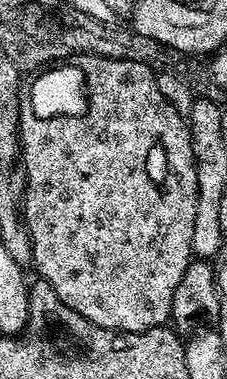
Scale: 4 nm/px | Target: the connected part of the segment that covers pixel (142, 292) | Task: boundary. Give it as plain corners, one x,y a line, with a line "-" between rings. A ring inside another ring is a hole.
72,56
40,72
43,73
32,82
31,93
28,96
26,93
25,99
22,101
19,109
19,150
23,169
27,175
27,183
23,185
23,210
21,215
24,224
27,225
27,233
31,235
30,263
32,265
35,264
36,270
39,271
39,274
37,274
38,279
49,282
49,286
57,294
57,298
61,302
65,302
65,306
69,306
69,310
81,314
86,320
93,322
97,326
108,328
114,332
144,332
150,328
158,328
166,325
171,319
173,290
177,290
177,282
181,282
185,270
189,267
193,259
191,243
193,242
193,218
197,218
197,166
195,165
191,129
188,121
167,101
165,94
161,94
161,90
157,90
157,82
155,81
156,73
147,64
142,64
141,62
105,58
104,56

